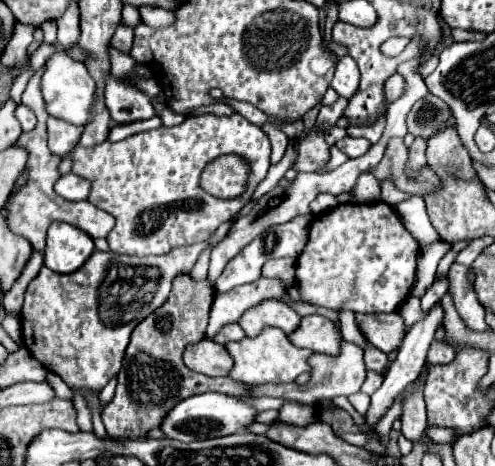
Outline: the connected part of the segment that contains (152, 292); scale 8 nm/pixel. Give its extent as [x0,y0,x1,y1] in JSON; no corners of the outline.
[21,220,231,430]

